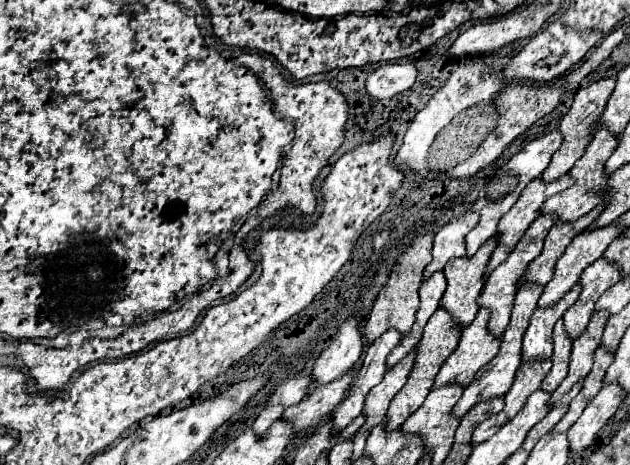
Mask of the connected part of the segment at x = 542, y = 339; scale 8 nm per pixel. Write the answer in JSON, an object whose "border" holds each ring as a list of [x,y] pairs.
{"border":[[[574,284],[568,294],[564,294],[554,306],[550,308],[536,308],[530,326],[524,334],[522,358],[524,360],[542,360],[552,356],[552,330],[554,324],[564,316],[564,312],[578,300],[582,292],[580,284]]]}

